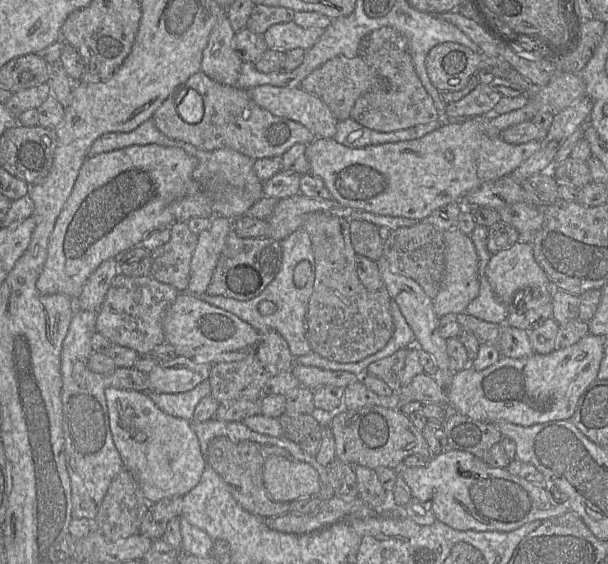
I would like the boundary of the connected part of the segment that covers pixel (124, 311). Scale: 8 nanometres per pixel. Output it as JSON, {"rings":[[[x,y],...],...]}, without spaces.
{"rings":[[[119,273],[96,317],[96,332],[114,345],[128,347],[140,355],[149,354],[165,342],[163,319],[179,293],[175,287],[159,282],[150,274],[132,277]]]}

